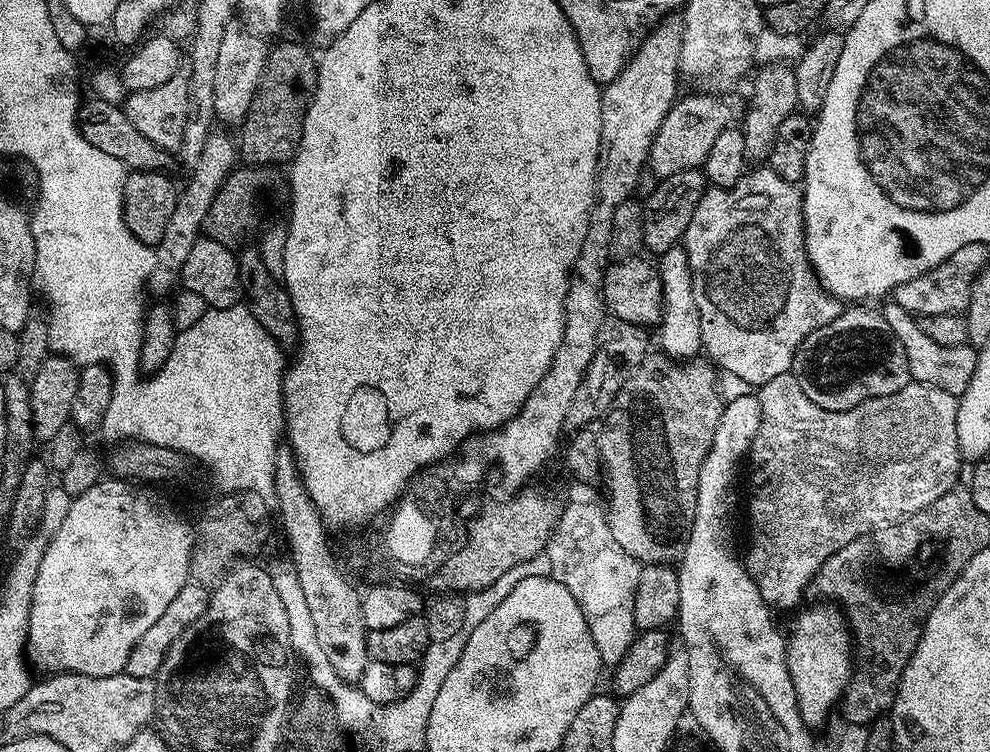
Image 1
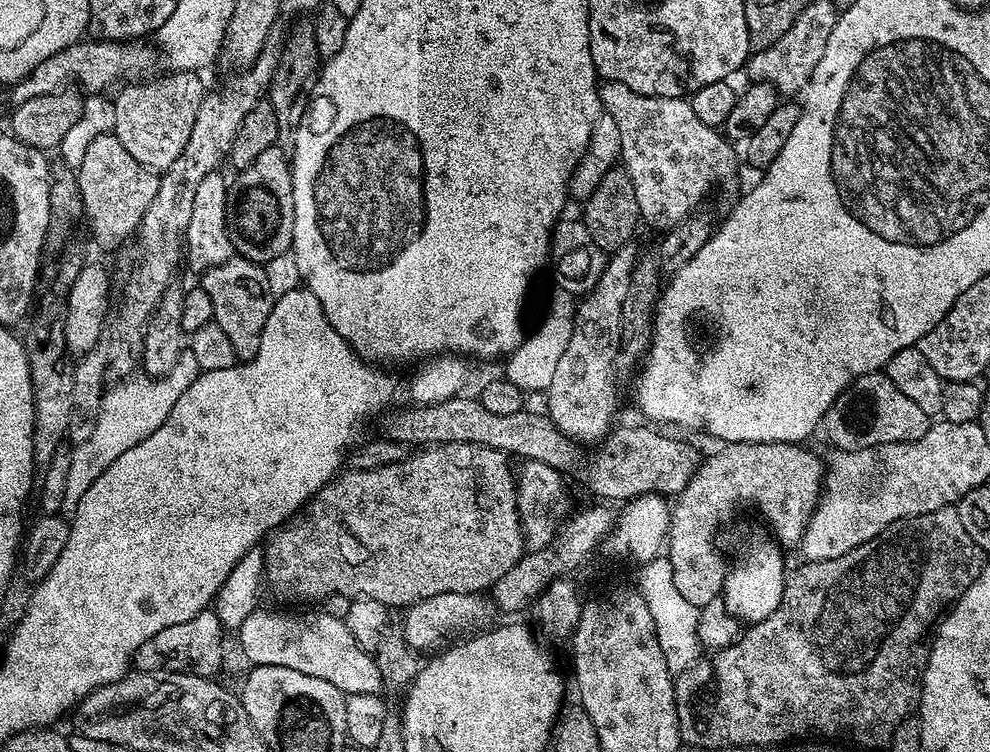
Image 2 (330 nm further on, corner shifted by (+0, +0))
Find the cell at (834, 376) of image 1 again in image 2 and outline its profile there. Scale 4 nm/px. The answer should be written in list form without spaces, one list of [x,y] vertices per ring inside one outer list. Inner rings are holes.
[[[887,371],[862,374],[826,410],[822,421],[822,432],[828,435],[833,449],[842,451],[866,450],[882,443],[910,442],[922,438],[930,425],[930,417],[894,382],[890,382]]]

